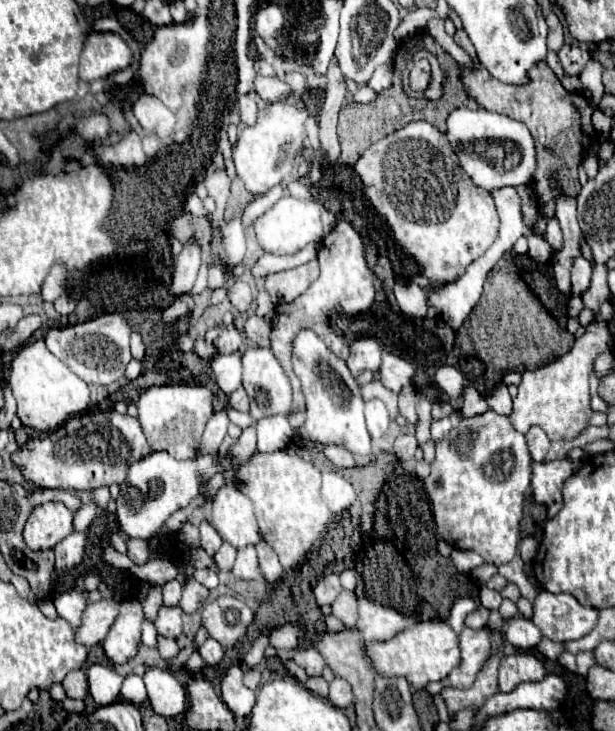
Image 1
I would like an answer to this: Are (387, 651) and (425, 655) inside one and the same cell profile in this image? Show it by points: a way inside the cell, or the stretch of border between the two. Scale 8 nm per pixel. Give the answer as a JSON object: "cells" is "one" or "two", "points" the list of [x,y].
{"cells":"one","points":[[408,646]]}

